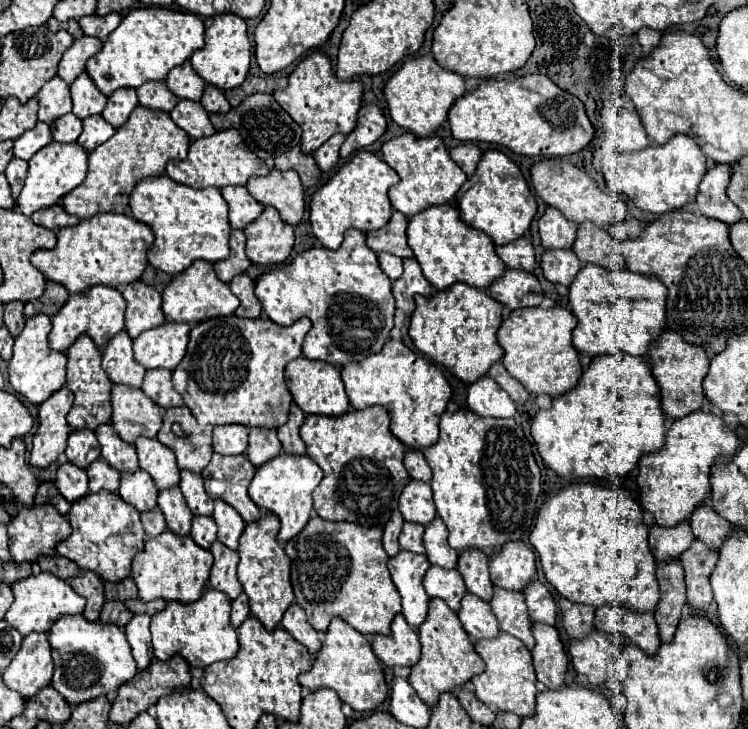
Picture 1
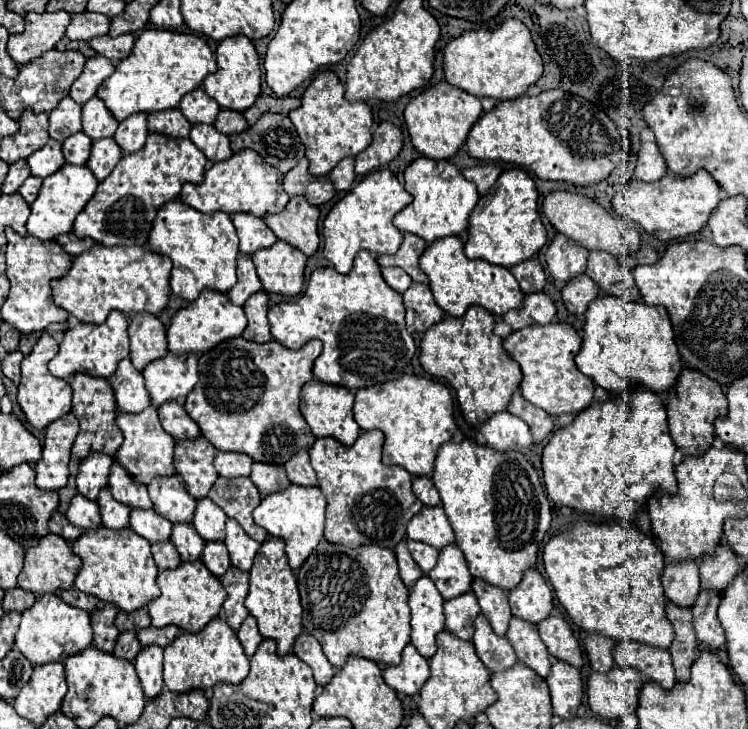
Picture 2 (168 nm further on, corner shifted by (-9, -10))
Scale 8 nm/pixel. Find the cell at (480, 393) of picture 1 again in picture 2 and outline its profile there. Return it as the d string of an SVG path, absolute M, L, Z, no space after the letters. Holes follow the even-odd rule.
M509 412L493 414L479 432L487 438L487 444L499 452L521 452L527 454L531 450L531 432L529 426Z

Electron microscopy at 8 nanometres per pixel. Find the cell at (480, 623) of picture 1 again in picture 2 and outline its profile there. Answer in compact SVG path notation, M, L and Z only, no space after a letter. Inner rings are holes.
M481 614L475 618L473 628L473 646L477 650L477 656L491 672L503 672L517 662L517 656L509 646L509 640L505 636L495 636L489 622Z

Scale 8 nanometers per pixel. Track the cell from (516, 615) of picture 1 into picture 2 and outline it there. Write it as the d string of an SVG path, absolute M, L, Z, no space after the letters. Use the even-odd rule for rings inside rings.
M511 618L509 630L507 630L507 640L511 642L519 662L535 670L541 678L547 678L551 670L551 656L547 648L543 646L543 640L537 634L537 626L523 622L519 618Z

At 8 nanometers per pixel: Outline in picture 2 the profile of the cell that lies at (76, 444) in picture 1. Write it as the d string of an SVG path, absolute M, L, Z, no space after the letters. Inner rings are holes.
M91 454L81 460L77 476L77 492L89 500L97 500L99 492L107 488L107 478L111 472L113 458L107 454Z

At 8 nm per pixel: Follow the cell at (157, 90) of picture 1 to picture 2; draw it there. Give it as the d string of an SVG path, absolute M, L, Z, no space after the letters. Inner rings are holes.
M179 108L149 114L149 132L163 134L167 138L189 138L191 122L181 114Z

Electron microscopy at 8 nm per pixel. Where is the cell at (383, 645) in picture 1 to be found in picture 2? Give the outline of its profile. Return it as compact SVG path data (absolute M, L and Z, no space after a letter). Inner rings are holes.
M413 644L403 650L403 660L397 666L387 666L383 670L383 680L397 694L415 696L429 678L429 662L419 656Z

